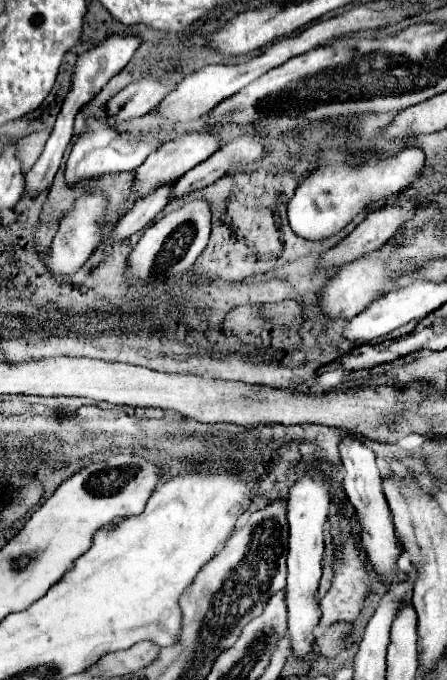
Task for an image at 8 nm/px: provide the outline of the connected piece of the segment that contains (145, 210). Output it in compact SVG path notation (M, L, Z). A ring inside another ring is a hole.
M170 184L158 186L150 196L138 200L136 206L134 206L126 216L122 216L122 218L118 220L118 224L116 224L116 228L112 230L110 238L112 238L114 242L122 242L122 240L130 238L132 234L144 230L144 228L154 220L154 216L158 216L158 214L164 210L164 206L168 204L170 188L172 188Z

